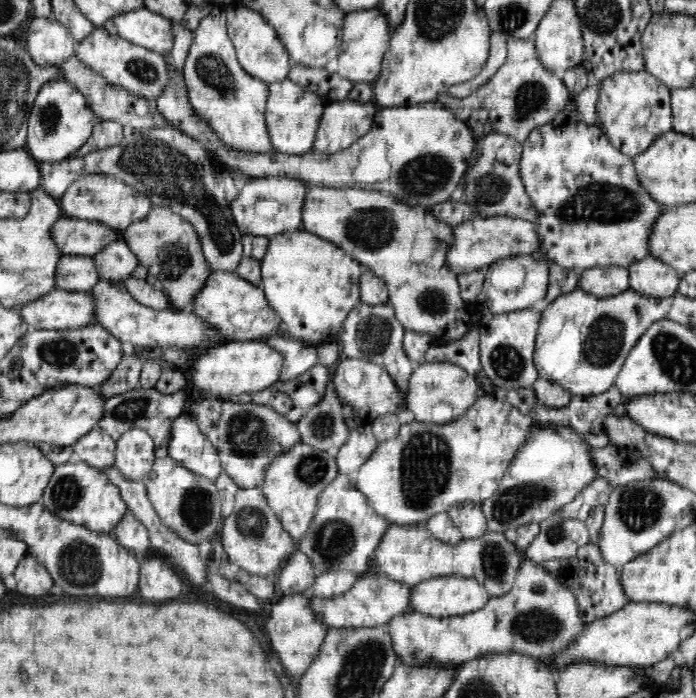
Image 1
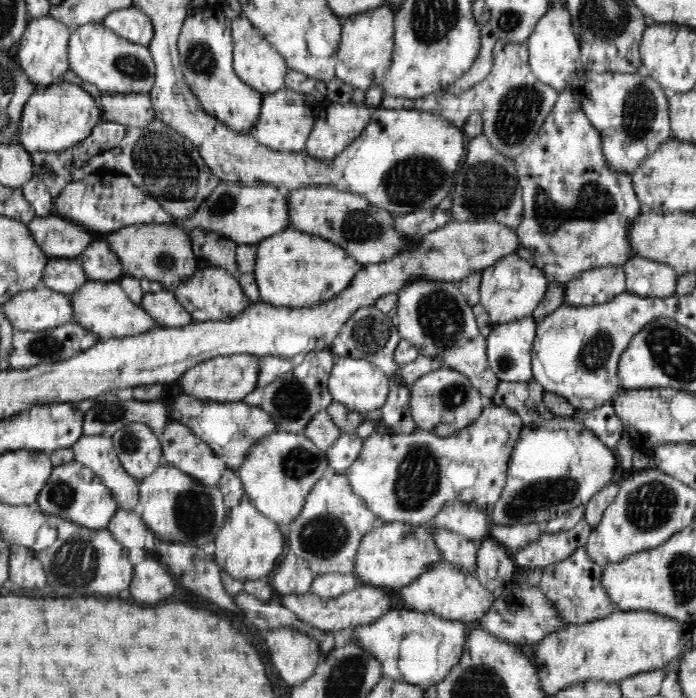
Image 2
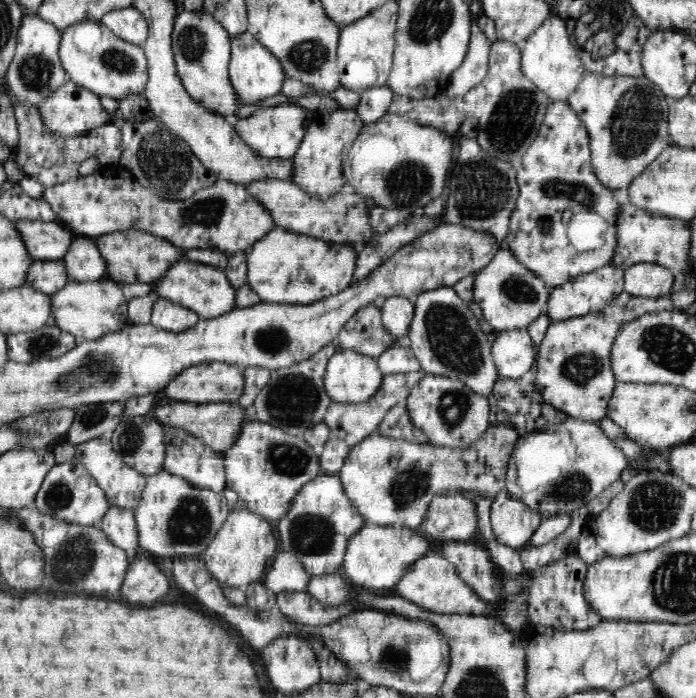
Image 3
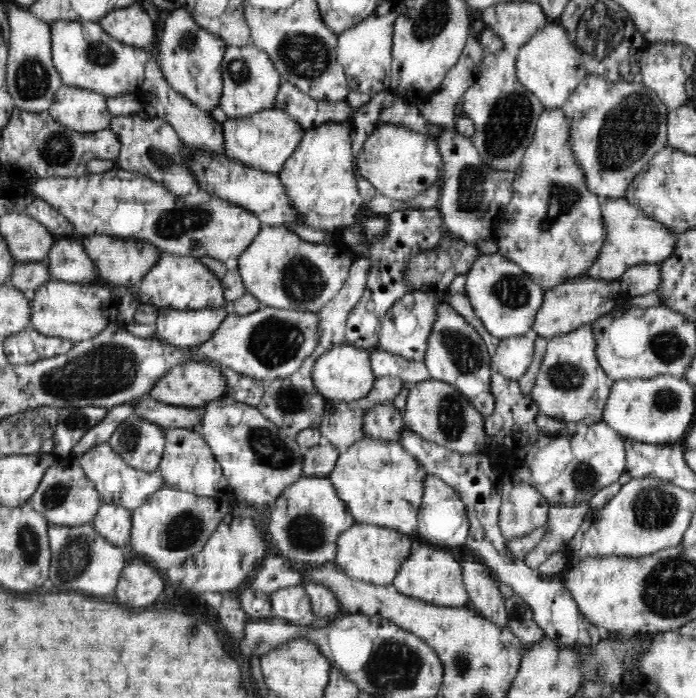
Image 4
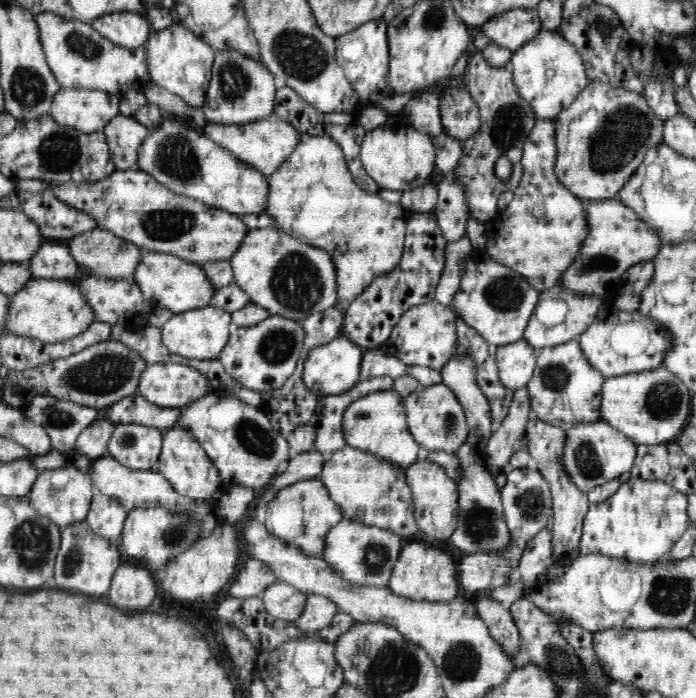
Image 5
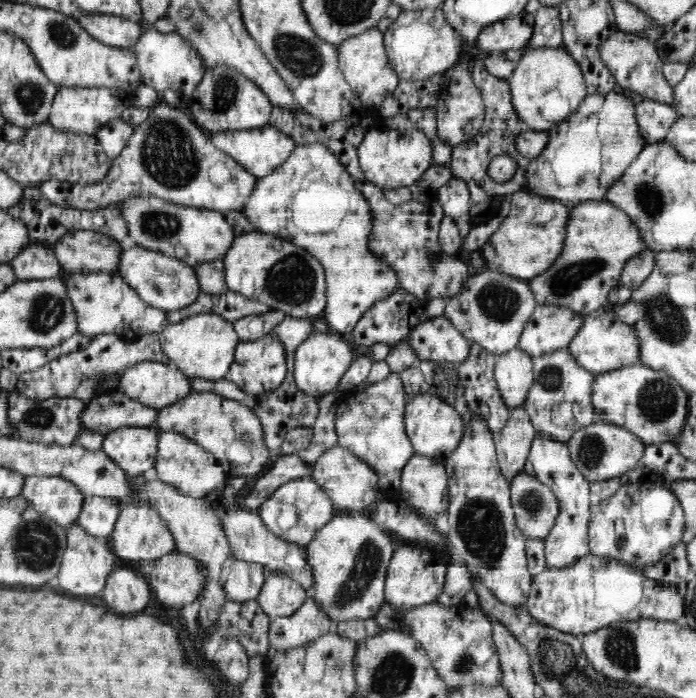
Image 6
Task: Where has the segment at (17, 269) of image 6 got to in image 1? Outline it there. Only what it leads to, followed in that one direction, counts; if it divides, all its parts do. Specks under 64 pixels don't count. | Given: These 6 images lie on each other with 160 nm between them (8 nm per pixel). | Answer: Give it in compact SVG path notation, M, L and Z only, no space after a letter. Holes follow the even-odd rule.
M122 238L110 242L106 248L101 249L92 258L100 278L112 282L130 277L138 266L136 256L132 254L128 243L124 243Z

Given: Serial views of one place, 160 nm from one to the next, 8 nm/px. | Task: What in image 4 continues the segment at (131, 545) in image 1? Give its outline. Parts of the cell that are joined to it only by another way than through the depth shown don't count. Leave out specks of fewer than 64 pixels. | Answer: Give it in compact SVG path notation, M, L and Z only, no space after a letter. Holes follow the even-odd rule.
M102 502L92 524L96 532L107 542L124 547L129 543L131 536L132 511Z

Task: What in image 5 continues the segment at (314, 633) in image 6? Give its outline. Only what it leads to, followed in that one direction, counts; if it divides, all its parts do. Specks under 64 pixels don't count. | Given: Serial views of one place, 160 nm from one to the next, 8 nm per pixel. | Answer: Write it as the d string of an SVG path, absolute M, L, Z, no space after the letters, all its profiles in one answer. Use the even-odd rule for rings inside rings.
M310 593L301 615L293 622L297 630L304 633L314 633L332 622L336 614L336 606L324 596Z

